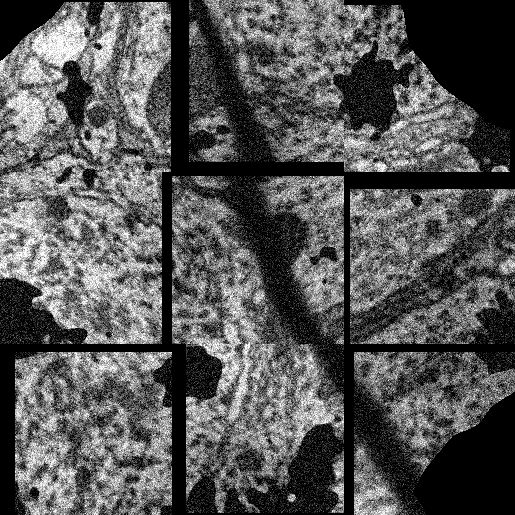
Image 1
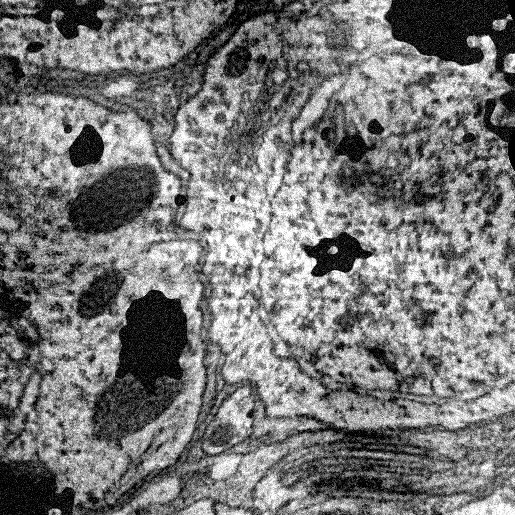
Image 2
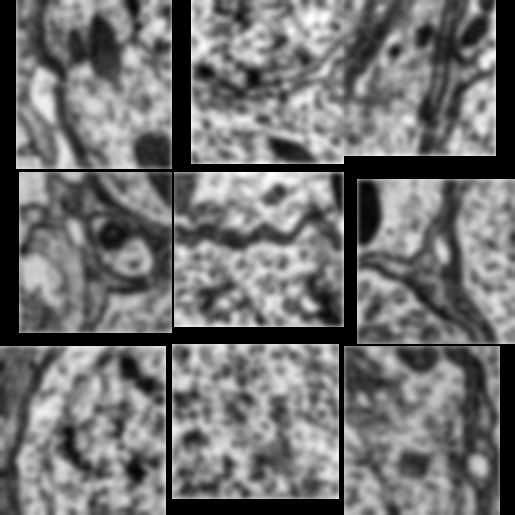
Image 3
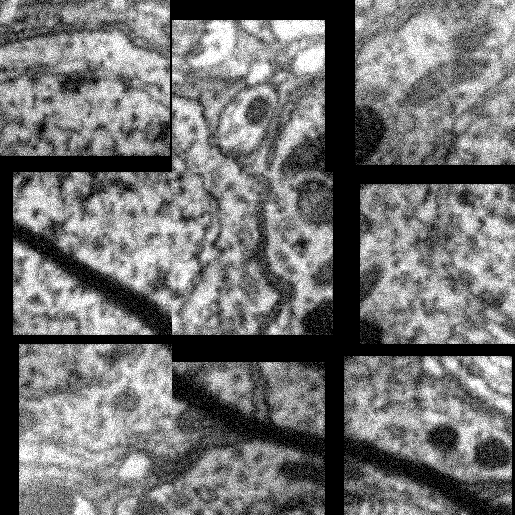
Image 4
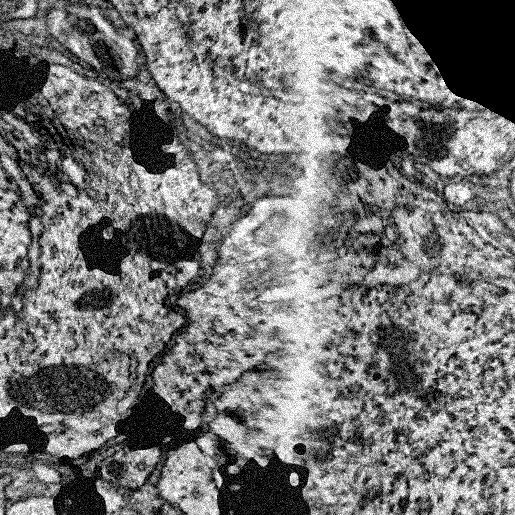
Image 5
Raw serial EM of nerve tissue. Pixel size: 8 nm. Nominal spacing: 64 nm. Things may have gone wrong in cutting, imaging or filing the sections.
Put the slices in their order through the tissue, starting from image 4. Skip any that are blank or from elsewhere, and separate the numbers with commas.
4, 1, 3, 2, 5

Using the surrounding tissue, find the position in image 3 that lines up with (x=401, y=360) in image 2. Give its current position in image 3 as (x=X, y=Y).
(x=93, y=436)

